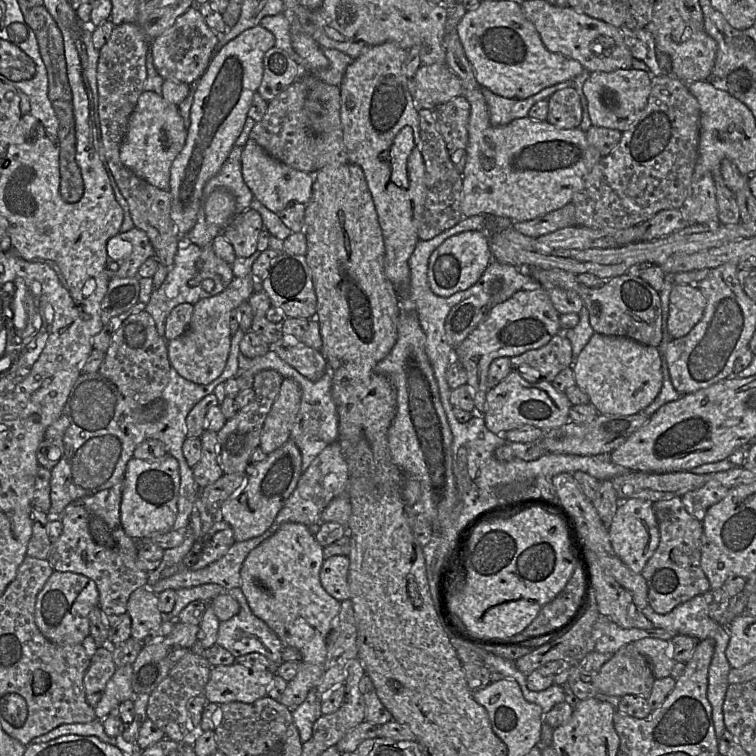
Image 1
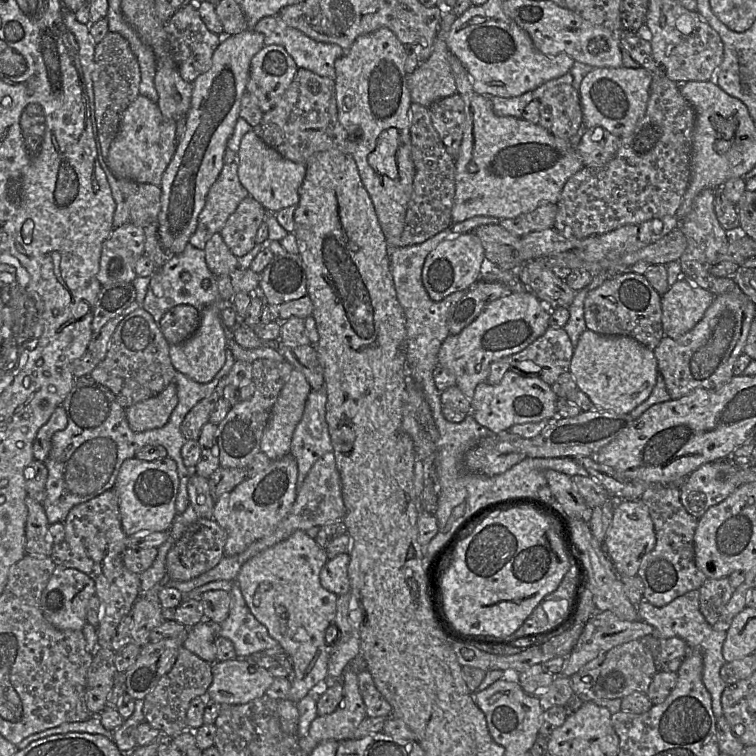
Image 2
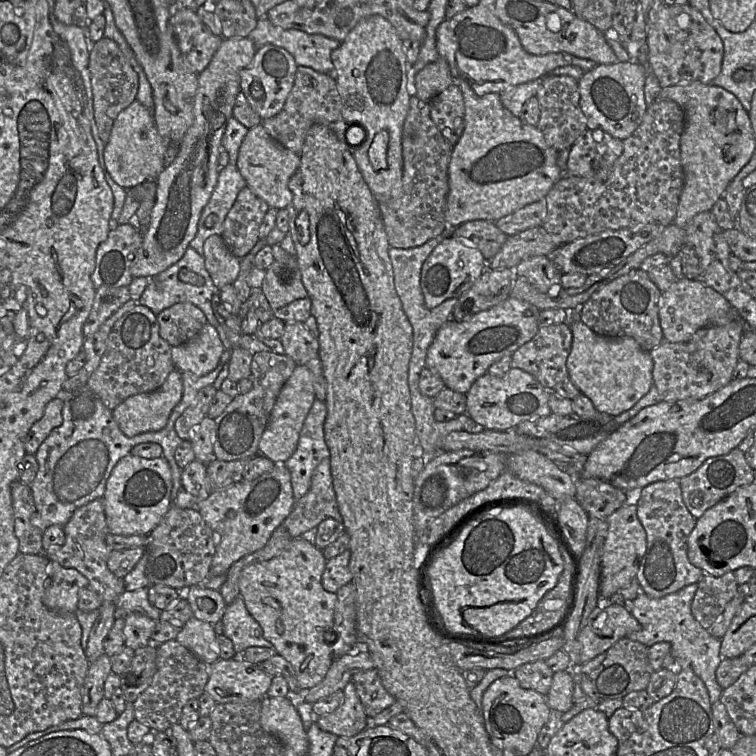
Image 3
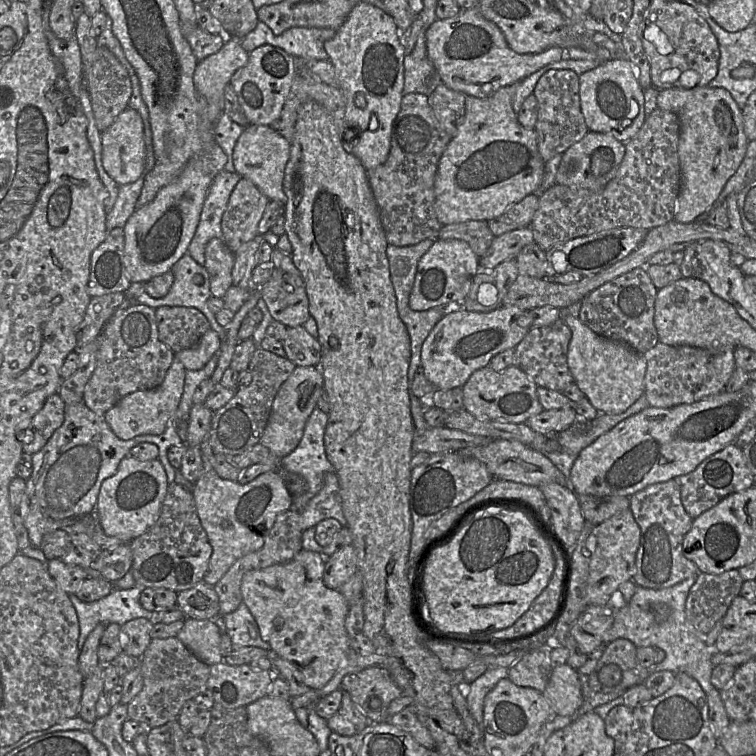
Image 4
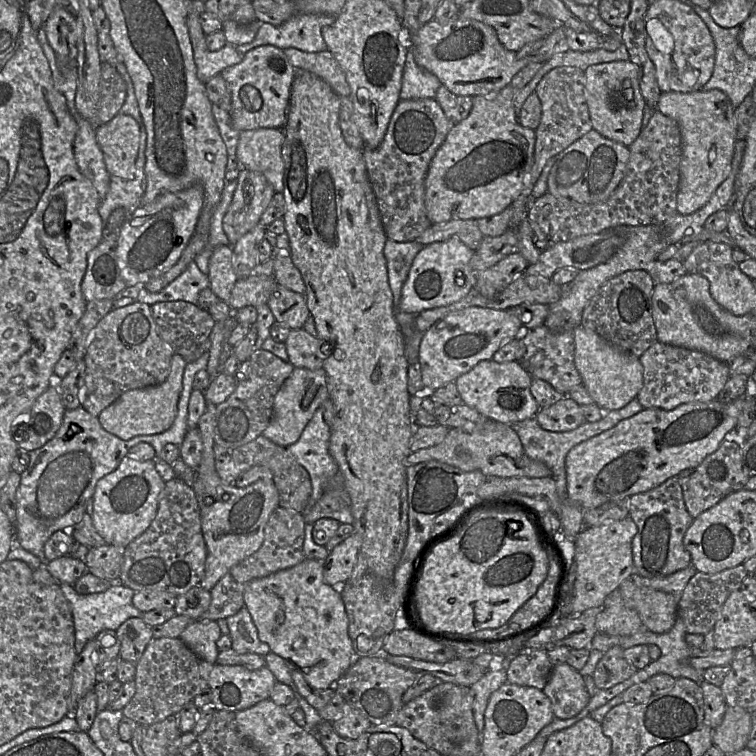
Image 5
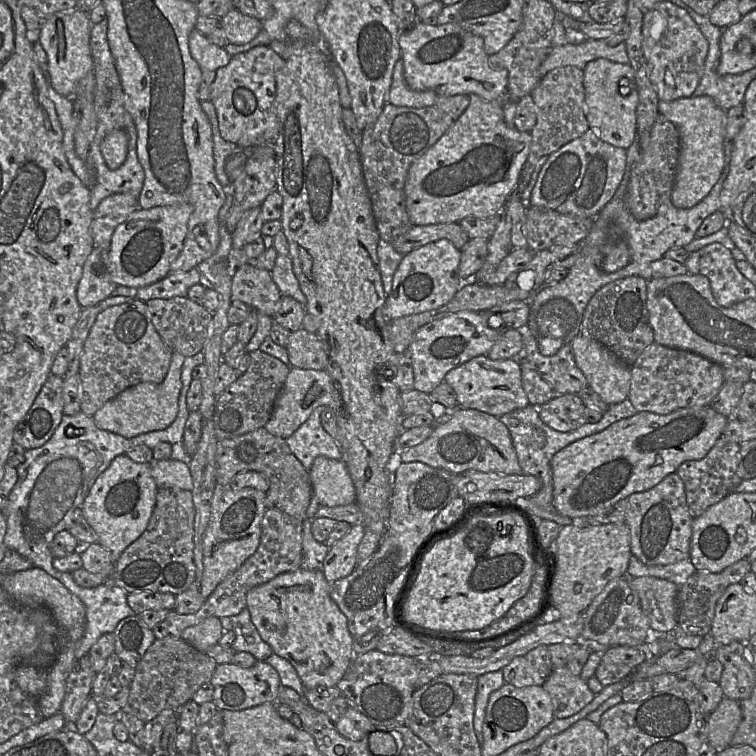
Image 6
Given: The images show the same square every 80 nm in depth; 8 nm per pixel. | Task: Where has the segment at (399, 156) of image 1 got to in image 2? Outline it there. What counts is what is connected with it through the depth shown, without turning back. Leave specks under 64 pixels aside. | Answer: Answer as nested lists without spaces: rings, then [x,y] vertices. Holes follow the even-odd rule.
[[[388,128],[381,132],[375,149],[368,155],[369,165],[378,173],[391,179],[398,178],[396,152],[399,142],[398,130],[396,128]]]

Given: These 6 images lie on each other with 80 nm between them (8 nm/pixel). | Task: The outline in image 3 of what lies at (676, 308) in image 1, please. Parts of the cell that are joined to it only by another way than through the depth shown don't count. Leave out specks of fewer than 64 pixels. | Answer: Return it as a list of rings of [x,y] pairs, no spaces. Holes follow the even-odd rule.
[[[684,277],[661,292],[658,308],[664,340],[673,343],[690,340],[698,330],[706,326],[722,326],[741,319],[738,311],[721,294],[699,281]]]

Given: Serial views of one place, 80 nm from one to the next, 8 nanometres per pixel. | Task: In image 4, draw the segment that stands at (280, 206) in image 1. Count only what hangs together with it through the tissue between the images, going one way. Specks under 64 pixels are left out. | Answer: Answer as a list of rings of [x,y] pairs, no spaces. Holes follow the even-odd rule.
[[[248,125],[238,138],[233,151],[235,171],[250,180],[270,201],[283,205],[287,196],[283,190],[285,167],[290,157],[290,142],[269,125]]]

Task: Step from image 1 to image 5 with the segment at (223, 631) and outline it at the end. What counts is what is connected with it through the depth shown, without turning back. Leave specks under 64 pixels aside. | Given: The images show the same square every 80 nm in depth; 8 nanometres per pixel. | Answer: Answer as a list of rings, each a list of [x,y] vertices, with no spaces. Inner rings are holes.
[[[245,606],[226,620],[232,639],[232,648],[236,652],[239,654],[255,653],[263,657],[271,652],[269,645],[259,639],[258,630]]]

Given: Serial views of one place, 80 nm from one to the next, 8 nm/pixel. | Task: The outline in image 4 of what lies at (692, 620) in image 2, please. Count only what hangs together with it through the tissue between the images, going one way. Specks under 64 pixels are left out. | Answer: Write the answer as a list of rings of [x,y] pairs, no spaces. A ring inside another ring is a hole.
[[[692,576],[674,586],[663,589],[650,589],[636,586],[631,600],[619,610],[614,610],[612,627],[603,635],[603,646],[616,639],[624,638],[638,647],[660,648],[665,653],[662,662],[649,668],[649,674],[658,671],[671,671],[675,674],[683,672],[697,680],[703,691],[707,694],[715,687],[711,683],[711,673],[715,667],[711,661],[714,648],[709,647],[700,637],[699,633],[687,620],[685,614],[686,599],[689,591],[696,581]],[[668,607],[666,616],[658,611]]]

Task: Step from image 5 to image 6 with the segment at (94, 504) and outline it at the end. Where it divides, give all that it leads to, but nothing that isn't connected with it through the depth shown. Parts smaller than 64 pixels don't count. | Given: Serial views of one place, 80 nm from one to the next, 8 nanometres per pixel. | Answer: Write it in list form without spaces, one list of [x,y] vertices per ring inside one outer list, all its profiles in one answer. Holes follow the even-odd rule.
[[[125,454],[115,457],[90,488],[81,509],[98,537],[97,543],[111,552],[114,562],[146,530],[158,490],[150,464],[134,462]]]

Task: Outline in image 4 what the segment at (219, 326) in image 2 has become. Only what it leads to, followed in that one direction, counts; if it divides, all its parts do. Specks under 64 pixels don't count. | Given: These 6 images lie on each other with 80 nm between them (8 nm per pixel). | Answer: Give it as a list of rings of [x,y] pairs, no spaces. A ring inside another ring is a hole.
[[[209,329],[196,345],[175,353],[174,358],[179,360],[186,370],[200,370],[220,350],[221,342],[219,335]]]

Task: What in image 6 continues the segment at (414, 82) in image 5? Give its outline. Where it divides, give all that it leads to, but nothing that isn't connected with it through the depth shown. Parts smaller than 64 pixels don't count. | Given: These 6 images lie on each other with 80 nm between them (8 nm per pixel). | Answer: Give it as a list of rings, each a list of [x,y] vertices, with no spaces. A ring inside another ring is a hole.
[[[400,58],[393,70],[387,103],[398,107],[423,108],[434,106],[436,99],[435,91],[416,91],[407,85],[404,78],[403,60]]]

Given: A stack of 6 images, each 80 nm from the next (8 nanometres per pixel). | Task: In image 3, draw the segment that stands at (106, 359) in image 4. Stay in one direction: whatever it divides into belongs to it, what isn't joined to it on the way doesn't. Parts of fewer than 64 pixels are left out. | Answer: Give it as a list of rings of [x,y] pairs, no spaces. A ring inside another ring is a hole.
[[[136,304],[113,326],[101,362],[89,378],[87,386],[110,410],[131,396],[154,392],[176,368],[171,348],[160,336],[156,315],[146,306]]]

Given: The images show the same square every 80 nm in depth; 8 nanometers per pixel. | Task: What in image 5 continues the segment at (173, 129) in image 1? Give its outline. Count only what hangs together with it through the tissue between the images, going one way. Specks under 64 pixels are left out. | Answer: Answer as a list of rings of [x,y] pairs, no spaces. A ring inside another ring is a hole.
[[[118,113],[104,125],[96,128],[96,138],[103,153],[106,169],[111,176],[131,180],[135,176],[135,162],[140,146],[140,127],[130,115]]]

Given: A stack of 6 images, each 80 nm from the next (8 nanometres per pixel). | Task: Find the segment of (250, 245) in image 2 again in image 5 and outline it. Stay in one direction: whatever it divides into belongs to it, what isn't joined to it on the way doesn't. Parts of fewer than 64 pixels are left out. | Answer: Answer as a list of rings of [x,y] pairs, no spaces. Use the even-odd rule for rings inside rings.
[[[241,169],[231,204],[222,221],[231,246],[259,223],[274,194],[263,174]]]

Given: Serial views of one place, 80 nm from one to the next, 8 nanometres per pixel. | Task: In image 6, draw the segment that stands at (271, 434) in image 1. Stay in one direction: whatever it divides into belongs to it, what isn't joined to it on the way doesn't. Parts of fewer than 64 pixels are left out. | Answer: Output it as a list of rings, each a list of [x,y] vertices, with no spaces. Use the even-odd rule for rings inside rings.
[[[291,368],[265,429],[272,435],[287,439],[309,418],[315,408],[322,405],[335,410],[335,389],[328,372]]]

